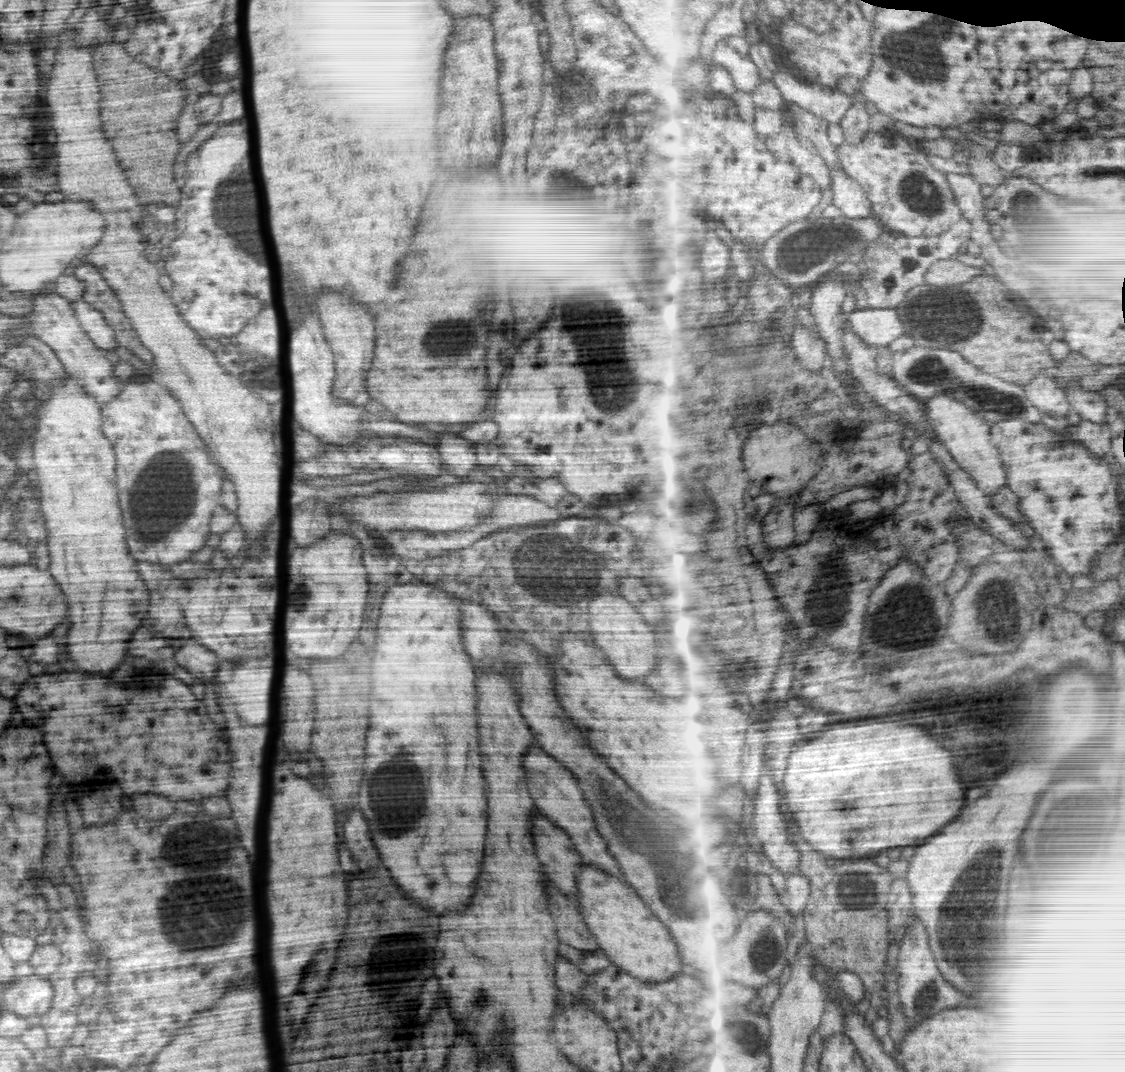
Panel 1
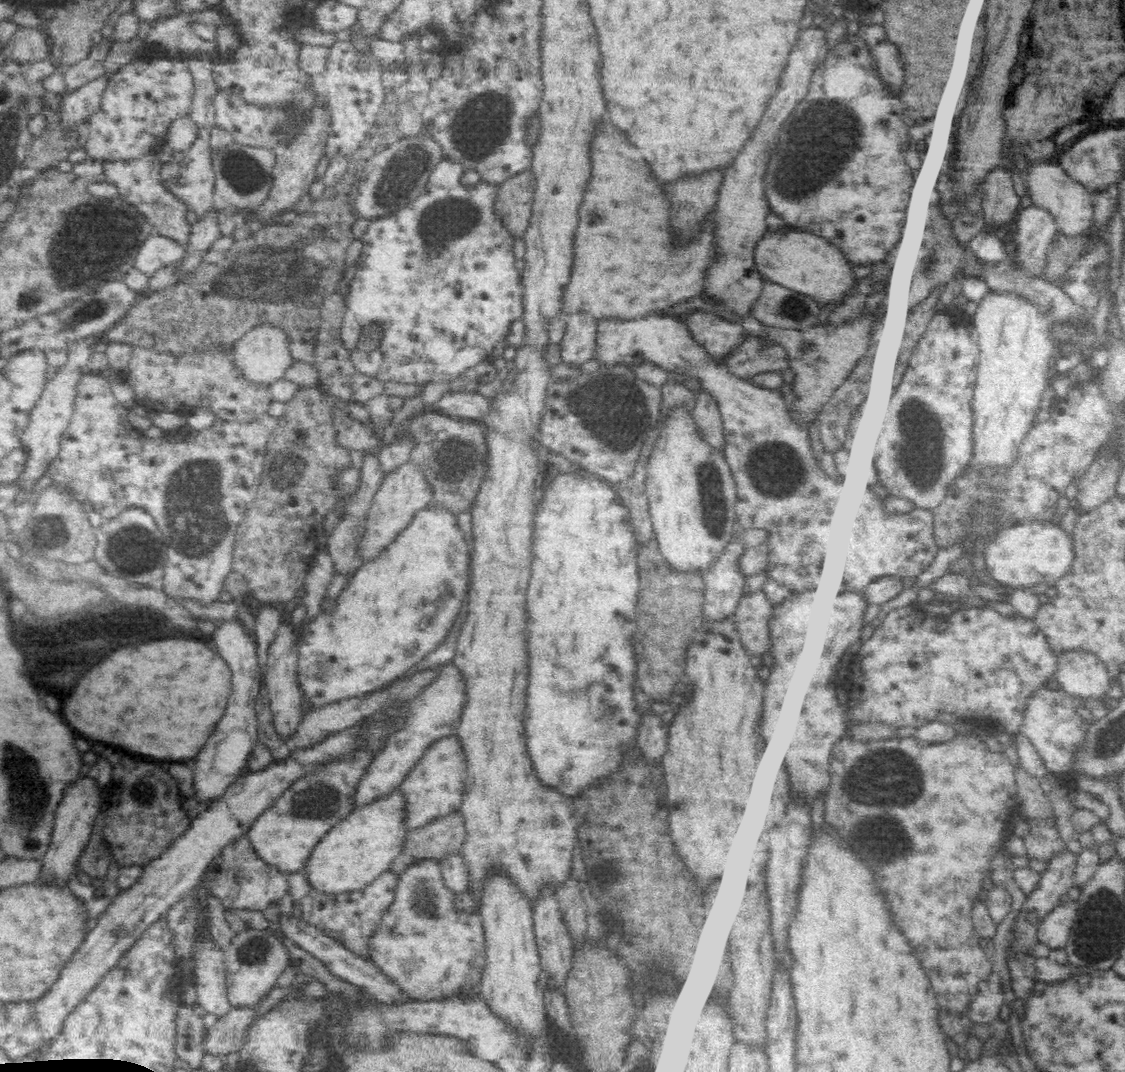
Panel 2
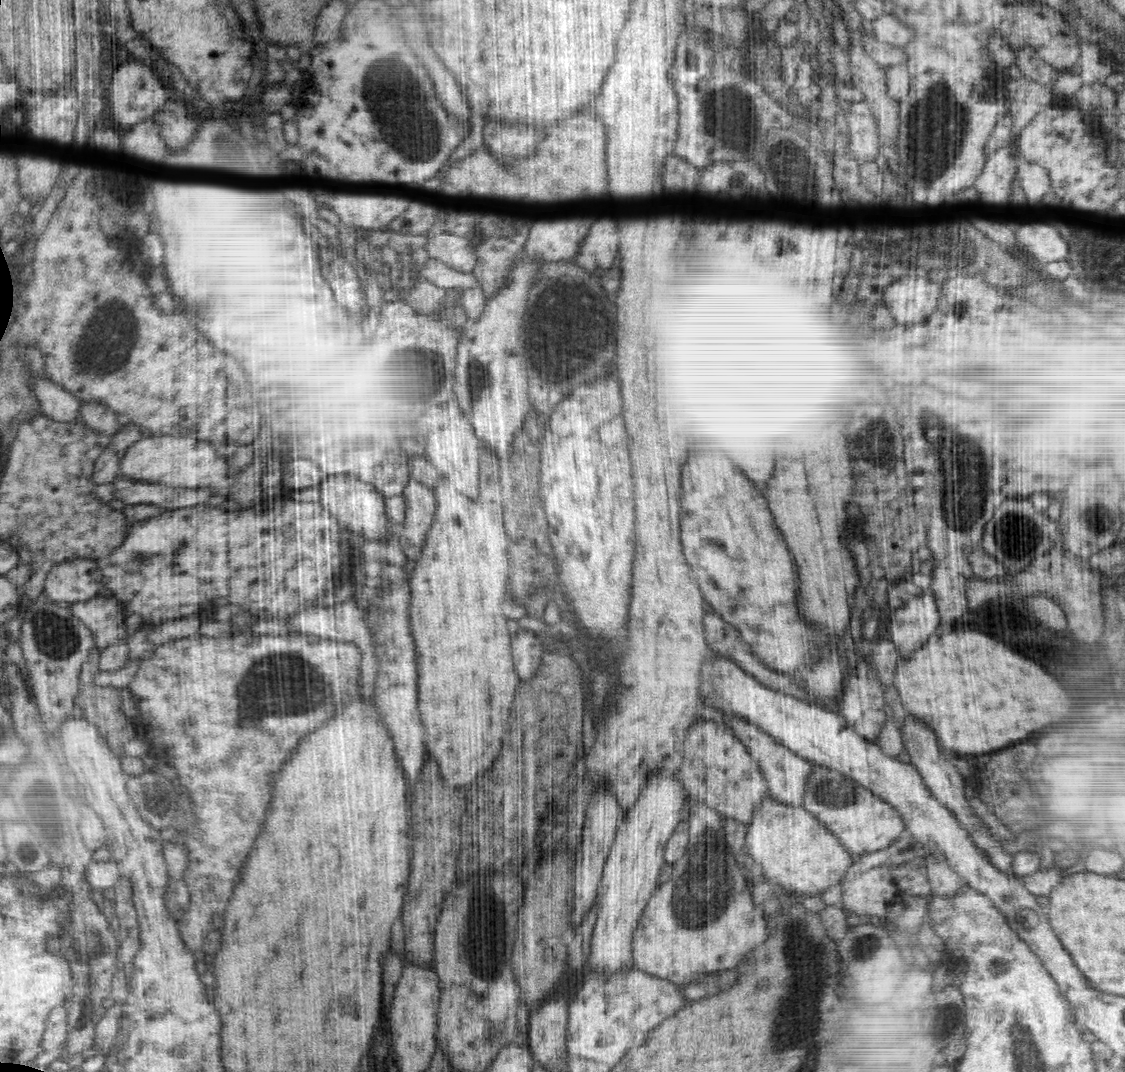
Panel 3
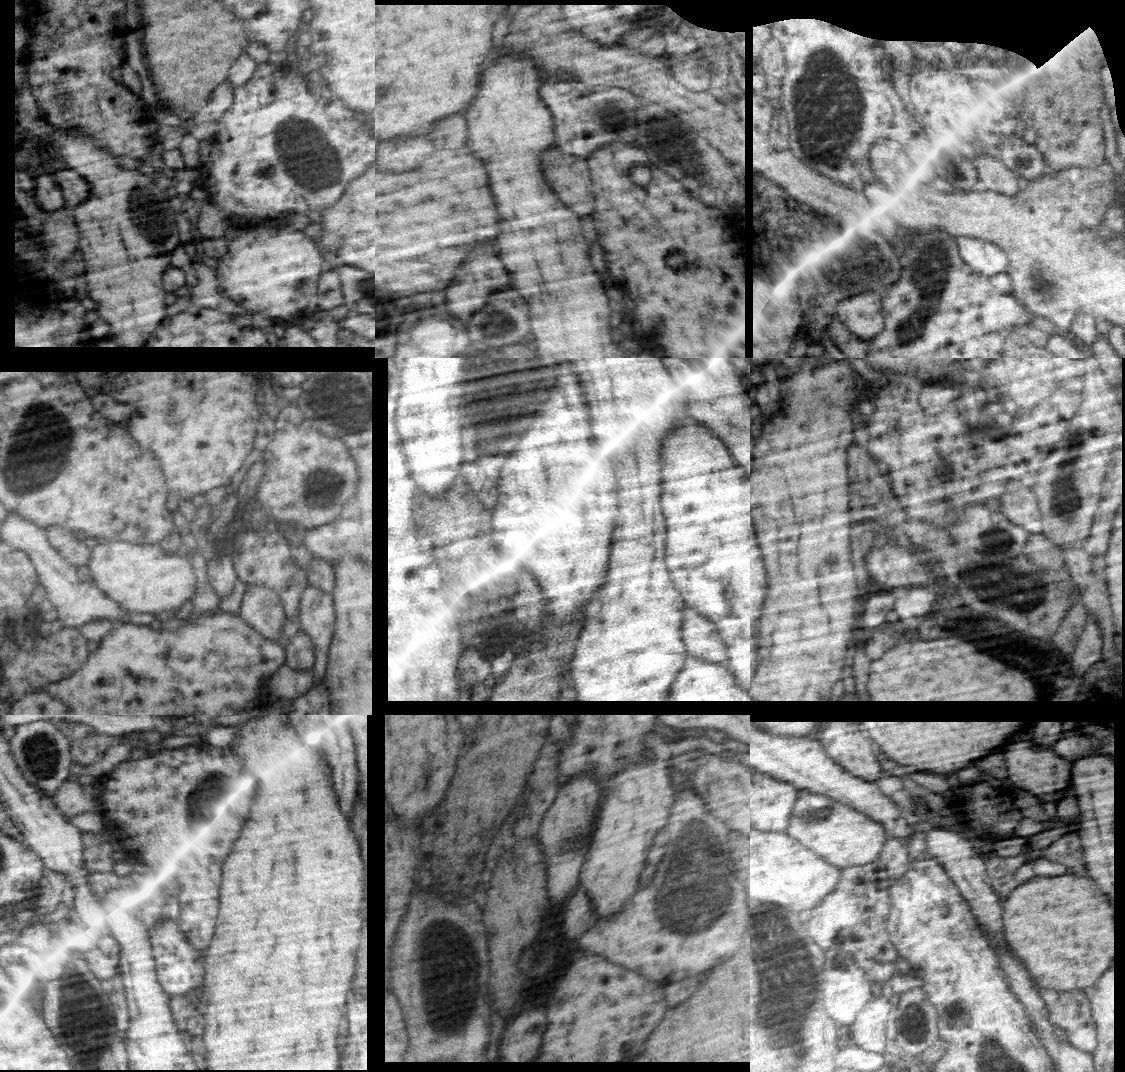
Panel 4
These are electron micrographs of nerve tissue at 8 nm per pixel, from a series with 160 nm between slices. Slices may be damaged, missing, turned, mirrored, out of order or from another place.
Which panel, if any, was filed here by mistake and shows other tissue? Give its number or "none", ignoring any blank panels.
none

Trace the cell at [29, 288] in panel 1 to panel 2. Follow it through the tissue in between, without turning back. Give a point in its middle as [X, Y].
[1072, 208]

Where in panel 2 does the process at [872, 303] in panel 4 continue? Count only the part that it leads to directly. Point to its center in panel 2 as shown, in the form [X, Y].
[262, 353]

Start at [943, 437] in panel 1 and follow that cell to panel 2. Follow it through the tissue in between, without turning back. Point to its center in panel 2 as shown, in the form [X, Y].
[49, 420]

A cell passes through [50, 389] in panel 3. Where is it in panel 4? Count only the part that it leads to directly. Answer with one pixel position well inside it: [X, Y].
[75, 603]

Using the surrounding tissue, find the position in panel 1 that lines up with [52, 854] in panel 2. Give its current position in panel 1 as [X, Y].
[932, 969]

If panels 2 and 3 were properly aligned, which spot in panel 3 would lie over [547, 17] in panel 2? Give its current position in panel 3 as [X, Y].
[678, 0]

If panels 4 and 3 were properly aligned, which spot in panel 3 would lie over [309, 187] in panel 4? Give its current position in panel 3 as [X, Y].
[404, 148]

